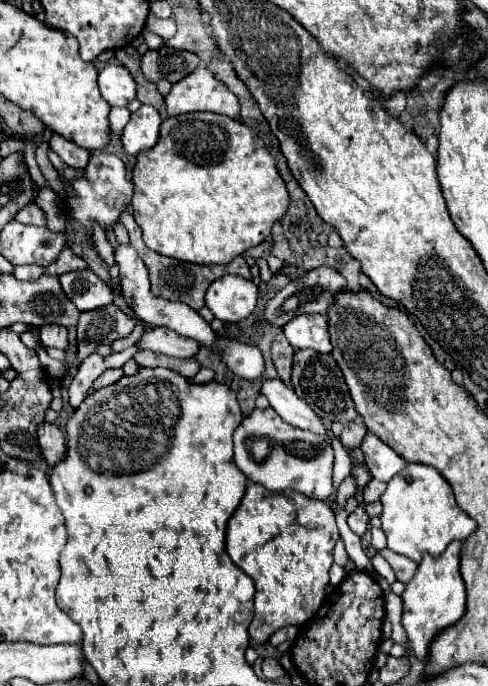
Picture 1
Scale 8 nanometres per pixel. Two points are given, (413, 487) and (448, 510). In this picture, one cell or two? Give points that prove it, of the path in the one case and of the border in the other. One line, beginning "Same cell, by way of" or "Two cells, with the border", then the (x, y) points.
Same cell, by way of (422, 510)

